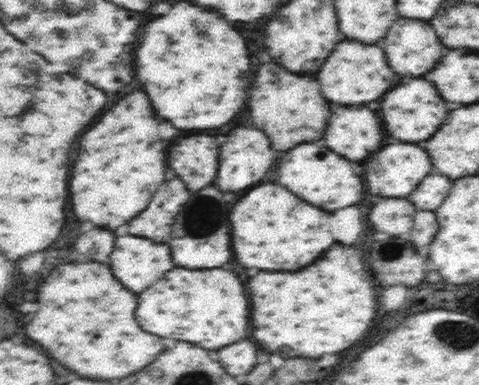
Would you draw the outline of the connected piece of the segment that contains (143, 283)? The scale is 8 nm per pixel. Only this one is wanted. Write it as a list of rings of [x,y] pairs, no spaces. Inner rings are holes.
[[[118,236],[116,248],[110,254],[110,268],[116,272],[118,280],[128,286],[132,292],[144,292],[148,286],[158,282],[168,270],[172,270],[176,264],[172,262],[172,254],[168,244],[156,244],[146,238],[138,236]]]

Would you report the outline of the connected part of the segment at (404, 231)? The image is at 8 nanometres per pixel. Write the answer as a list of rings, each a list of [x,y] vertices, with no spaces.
[[[409,197],[380,198],[370,212],[370,220],[378,232],[386,232],[392,237],[406,236],[412,229],[416,211]]]

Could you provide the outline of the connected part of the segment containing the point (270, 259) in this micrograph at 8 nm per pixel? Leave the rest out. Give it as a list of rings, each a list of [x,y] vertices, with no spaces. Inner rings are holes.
[[[260,184],[230,210],[232,248],[246,268],[298,270],[320,258],[332,244],[330,214],[300,200],[278,184]]]

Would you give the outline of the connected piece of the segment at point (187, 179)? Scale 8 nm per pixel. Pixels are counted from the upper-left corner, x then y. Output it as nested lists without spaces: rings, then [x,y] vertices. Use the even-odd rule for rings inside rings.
[[[190,136],[178,140],[170,150],[170,168],[190,190],[202,190],[212,184],[218,172],[220,144],[212,136]]]

